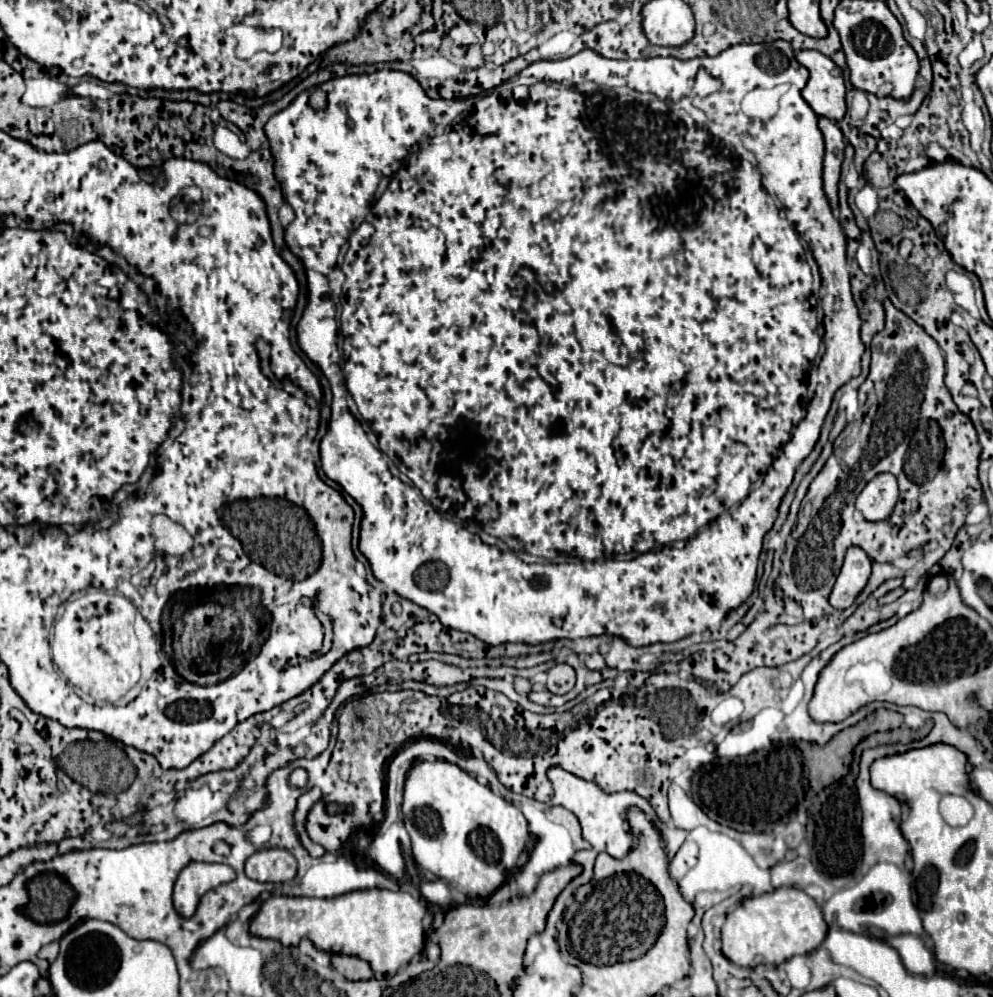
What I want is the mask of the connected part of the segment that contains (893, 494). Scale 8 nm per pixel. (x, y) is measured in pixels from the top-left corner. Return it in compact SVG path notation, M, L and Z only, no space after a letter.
M890 473L876 475L860 493L856 509L864 515L866 521L884 521L892 515L894 505L898 503L898 483Z

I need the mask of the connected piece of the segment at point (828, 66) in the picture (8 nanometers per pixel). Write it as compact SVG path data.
M798 51L796 61L810 71L810 79L802 89L802 97L816 111L816 115L830 121L840 121L846 113L842 69L820 51Z

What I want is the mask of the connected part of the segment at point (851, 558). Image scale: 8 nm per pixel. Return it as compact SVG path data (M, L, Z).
M850 547L842 571L830 595L830 605L836 609L846 609L854 603L860 591L866 587L870 577L870 559L860 547Z

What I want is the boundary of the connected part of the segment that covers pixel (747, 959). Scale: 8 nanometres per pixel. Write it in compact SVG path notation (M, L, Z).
M780 887L772 893L764 893L758 897L744 899L728 917L722 927L722 953L732 963L742 967L756 967L756 965L780 965L794 955L806 955L820 947L828 933L828 923L822 917L822 909L816 905L812 897L808 897L798 887Z

